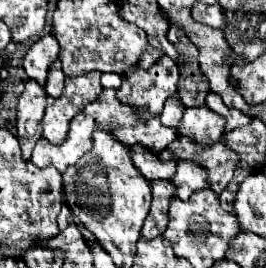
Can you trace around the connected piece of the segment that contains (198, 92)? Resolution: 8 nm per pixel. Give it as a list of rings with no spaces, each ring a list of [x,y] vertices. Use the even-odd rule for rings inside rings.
[[[175,24],[169,28],[167,36],[179,50],[179,60],[177,60],[179,72],[181,72],[179,98],[183,100],[183,106],[187,108],[203,106],[211,88],[209,88],[209,80],[203,76],[197,62],[199,50],[195,50],[195,44],[187,38],[183,28],[175,28]]]

